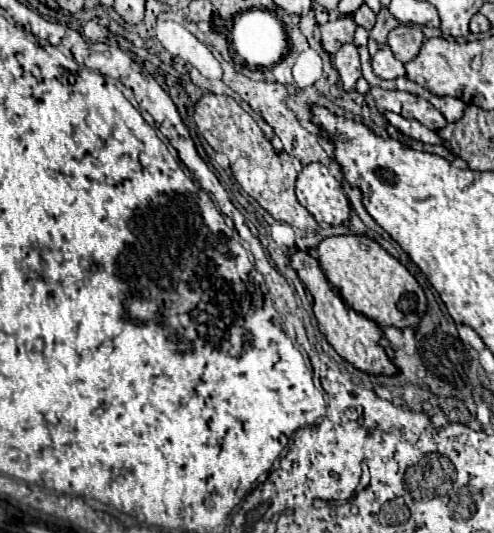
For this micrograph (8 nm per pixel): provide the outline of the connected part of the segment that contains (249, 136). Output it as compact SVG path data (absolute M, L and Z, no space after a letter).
M206 93L198 99L194 111L194 123L200 135L216 149L222 151L230 159L230 169L238 185L256 199L276 221L284 221L302 231L316 231L318 223L314 217L298 203L294 195L296 177L302 169L296 157L290 157L286 151L276 151L272 143L264 137L262 129L254 123L254 119L232 99L226 95Z

